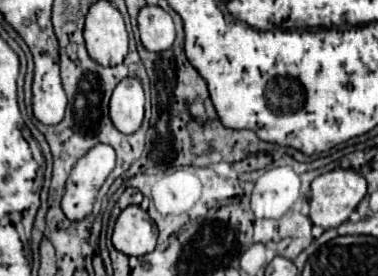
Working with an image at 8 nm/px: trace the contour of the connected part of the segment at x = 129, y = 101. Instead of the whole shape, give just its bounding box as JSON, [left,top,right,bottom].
[109,78,145,134]

